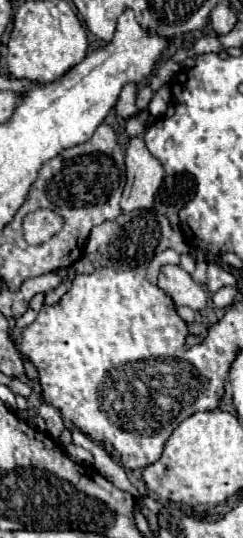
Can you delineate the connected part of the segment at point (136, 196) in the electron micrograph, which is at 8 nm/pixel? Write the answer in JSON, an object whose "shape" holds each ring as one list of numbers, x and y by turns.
{"shape":[[132,138,126,148,126,186,120,200,122,212,154,206,154,194,158,192,164,168,162,164,146,150,144,138]]}

